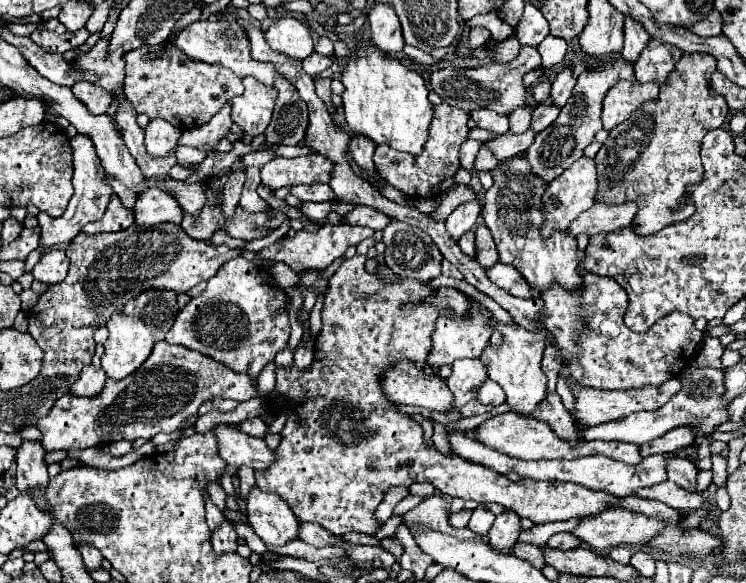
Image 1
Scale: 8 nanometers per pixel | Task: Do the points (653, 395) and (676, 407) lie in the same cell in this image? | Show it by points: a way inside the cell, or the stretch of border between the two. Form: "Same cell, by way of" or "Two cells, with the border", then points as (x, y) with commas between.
Two cells, with the border (588, 427), (600, 426), (613, 420), (620, 420), (635, 412), (655, 411), (662, 408), (682, 388), (680, 377)

